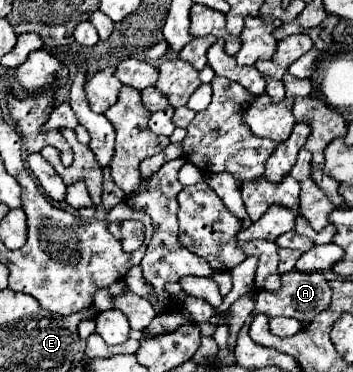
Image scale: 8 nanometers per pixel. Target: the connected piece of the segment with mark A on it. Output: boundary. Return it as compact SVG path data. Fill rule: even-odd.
M297 269L281 275L281 289L275 293L269 291L259 291L257 293L257 303L251 317L263 314L267 317L295 317L299 321L311 321L317 313L327 311L331 303L331 287L329 281L321 271L315 273L301 273Z

